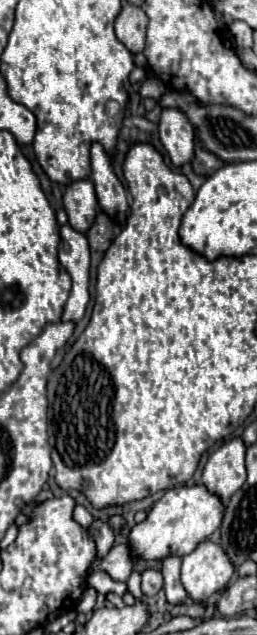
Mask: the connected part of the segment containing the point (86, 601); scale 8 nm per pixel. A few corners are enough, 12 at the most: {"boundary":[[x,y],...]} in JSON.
{"boundary":[[96,590],[82,594],[76,610],[82,614],[94,610]]}

